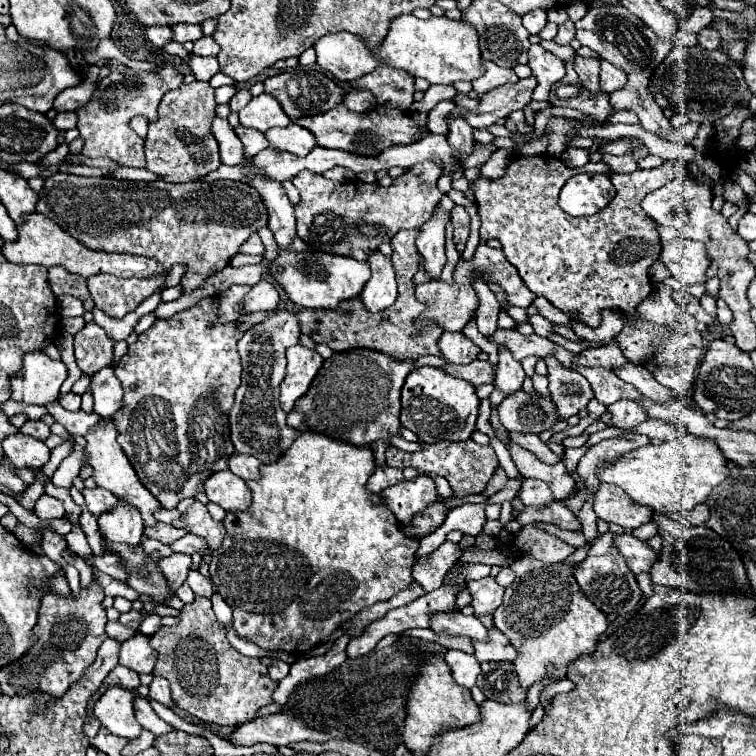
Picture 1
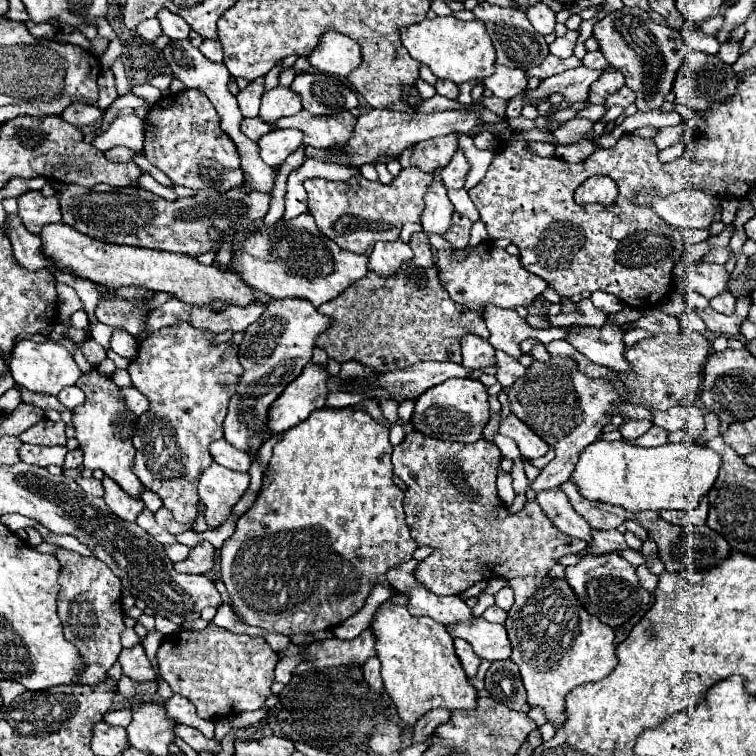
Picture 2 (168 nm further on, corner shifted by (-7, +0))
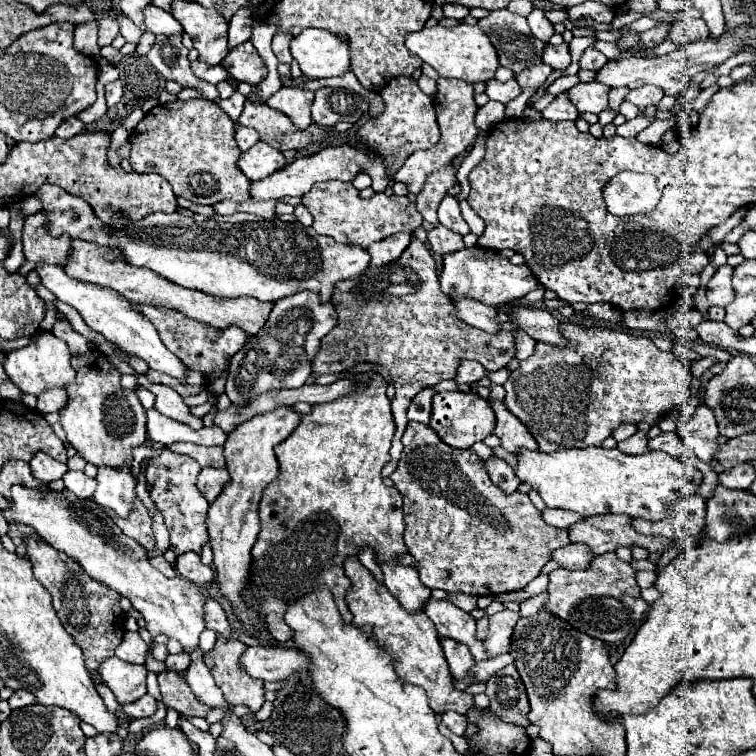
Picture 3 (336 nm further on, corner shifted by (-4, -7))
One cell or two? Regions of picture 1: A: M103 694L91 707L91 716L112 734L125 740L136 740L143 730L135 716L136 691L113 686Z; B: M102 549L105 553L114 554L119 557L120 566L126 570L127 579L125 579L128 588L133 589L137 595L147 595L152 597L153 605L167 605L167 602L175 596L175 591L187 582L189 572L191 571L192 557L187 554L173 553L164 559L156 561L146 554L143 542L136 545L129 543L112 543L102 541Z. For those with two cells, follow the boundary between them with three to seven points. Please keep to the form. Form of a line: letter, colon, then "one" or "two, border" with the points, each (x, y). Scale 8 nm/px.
A: one
B: two, border (159, 561), (158, 565), (161, 573), (174, 592)

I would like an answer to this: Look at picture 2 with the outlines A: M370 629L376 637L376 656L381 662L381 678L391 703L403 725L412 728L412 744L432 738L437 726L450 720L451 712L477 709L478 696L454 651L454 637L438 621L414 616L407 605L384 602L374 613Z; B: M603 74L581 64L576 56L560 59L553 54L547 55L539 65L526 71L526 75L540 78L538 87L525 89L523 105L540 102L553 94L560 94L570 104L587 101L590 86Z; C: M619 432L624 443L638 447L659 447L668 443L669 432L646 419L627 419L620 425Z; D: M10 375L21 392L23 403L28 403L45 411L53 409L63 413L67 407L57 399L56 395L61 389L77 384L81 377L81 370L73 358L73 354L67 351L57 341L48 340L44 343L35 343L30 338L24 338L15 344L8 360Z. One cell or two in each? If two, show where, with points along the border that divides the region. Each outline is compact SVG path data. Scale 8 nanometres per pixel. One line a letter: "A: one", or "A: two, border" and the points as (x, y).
A: two, border (450, 712), (440, 707), (433, 708), (410, 726)
B: two, border (580, 63), (578, 66), (541, 79)
C: two, border (652, 424), (646, 431), (633, 439), (622, 438)
D: two, border (19, 389), (24, 387), (33, 392), (55, 396)

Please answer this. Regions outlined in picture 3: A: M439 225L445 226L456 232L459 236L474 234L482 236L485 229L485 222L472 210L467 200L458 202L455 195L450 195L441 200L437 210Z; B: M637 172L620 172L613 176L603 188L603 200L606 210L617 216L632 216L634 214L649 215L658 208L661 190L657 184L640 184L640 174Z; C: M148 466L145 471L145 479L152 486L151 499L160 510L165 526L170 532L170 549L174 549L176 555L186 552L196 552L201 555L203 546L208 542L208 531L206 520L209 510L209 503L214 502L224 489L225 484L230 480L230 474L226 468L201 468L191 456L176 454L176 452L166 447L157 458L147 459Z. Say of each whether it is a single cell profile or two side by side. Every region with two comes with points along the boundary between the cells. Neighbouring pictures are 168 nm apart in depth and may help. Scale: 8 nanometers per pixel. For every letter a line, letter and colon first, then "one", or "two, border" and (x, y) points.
A: two, border (459, 202), (461, 216), (470, 232)
B: one
C: two, border (202, 468), (196, 476), (196, 486), (208, 503)

